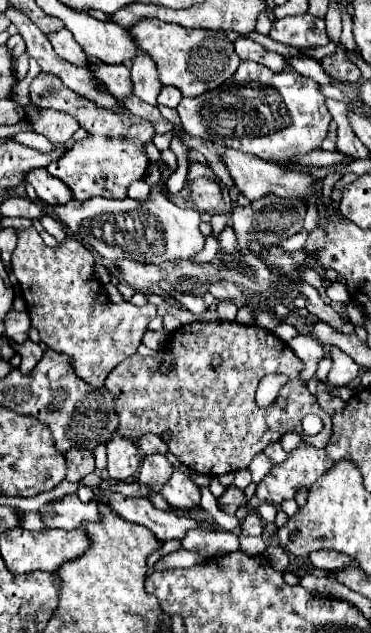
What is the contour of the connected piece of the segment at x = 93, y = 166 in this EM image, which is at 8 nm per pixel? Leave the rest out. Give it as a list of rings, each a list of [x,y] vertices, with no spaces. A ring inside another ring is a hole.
[[[40,73],[30,85],[32,101],[42,109],[58,109],[72,115],[80,127],[84,127],[90,137],[74,143],[72,149],[62,155],[54,165],[48,165],[48,173],[62,179],[70,189],[74,199],[86,201],[96,195],[106,199],[124,199],[126,189],[134,179],[142,179],[148,167],[148,159],[144,155],[142,145],[156,135],[154,125],[148,119],[134,117],[132,113],[118,113],[112,109],[98,107],[90,99],[84,99],[76,91],[68,89],[56,75]],[[126,137],[126,141],[122,141]]]

